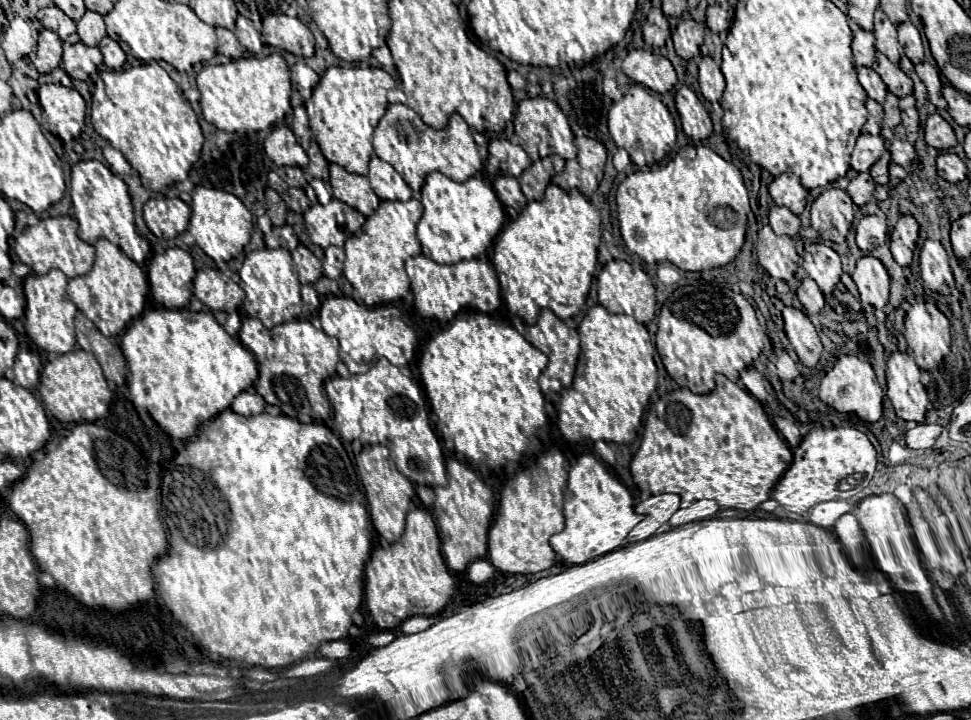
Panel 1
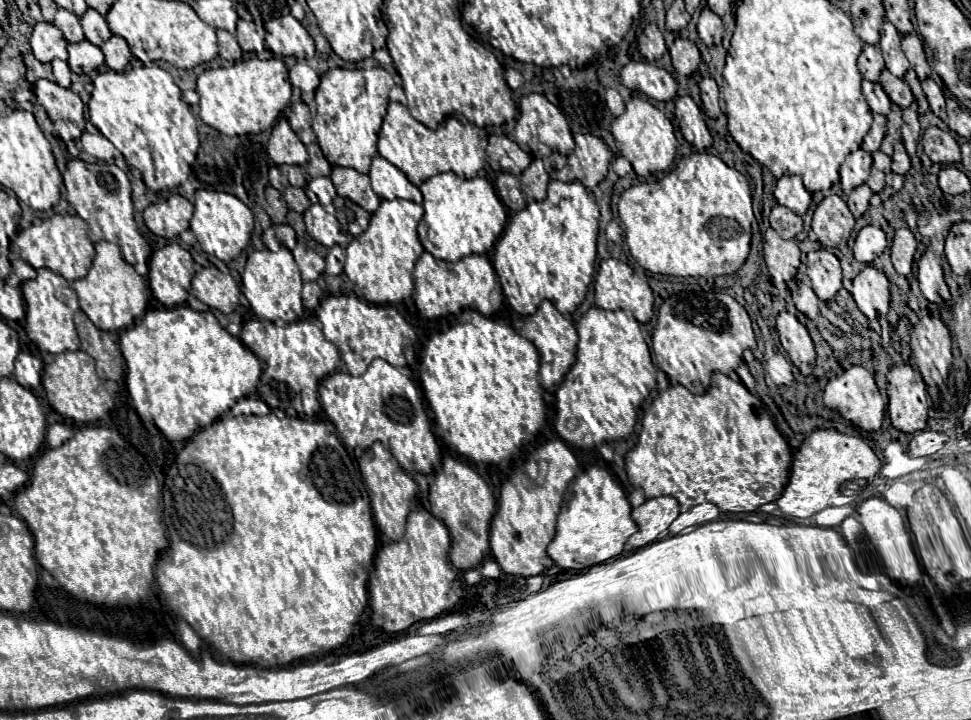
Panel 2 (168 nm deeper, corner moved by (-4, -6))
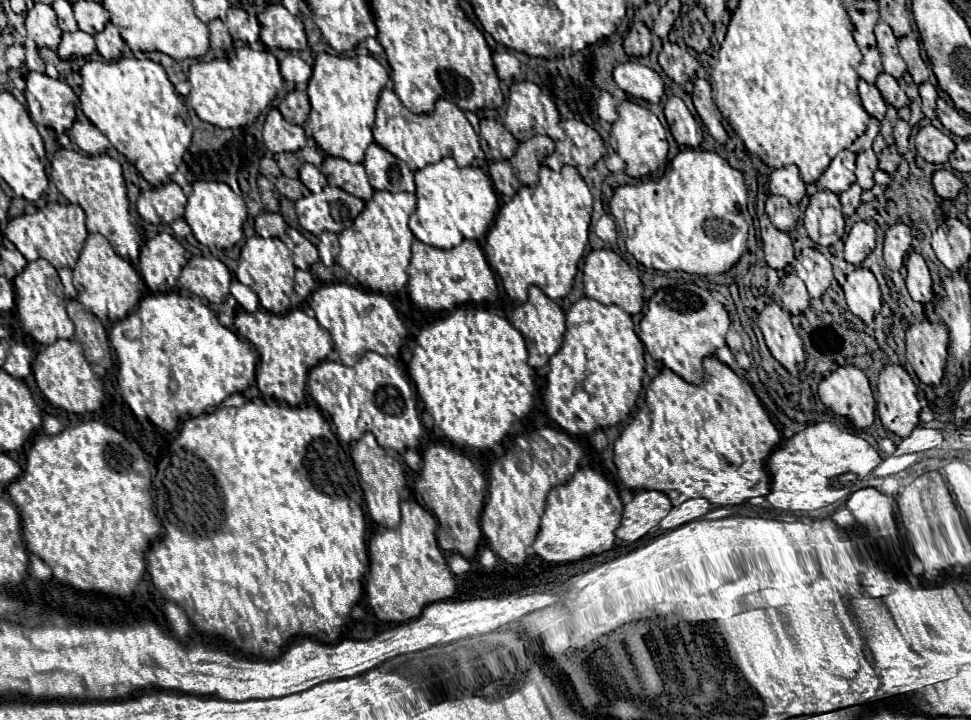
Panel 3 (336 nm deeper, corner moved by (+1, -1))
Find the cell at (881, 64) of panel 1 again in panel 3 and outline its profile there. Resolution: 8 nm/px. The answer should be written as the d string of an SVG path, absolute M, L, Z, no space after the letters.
M881 73L879 79L875 81L875 85L879 87L883 99L885 99L889 105L893 105L895 109L901 109L903 105L909 105L909 99L907 99L905 91L899 87L899 83L895 81L895 77L891 77L891 75L887 75L887 73Z

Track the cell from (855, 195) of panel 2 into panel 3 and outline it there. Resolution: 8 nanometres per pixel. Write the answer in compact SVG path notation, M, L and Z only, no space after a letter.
M853 183L847 191L843 191L843 193L839 195L845 215L853 215L855 209L861 205L861 191L863 191L863 189L861 189L857 183Z

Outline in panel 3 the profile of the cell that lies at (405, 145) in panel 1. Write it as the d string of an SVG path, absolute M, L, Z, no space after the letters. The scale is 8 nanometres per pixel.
M389 89L381 91L373 137L377 145L381 145L397 159L405 161L411 171L419 171L425 165L441 161L443 157L455 159L459 167L469 167L473 159L483 155L477 133L473 131L471 123L465 119L463 111L455 103L447 99L439 99L431 115L415 115L409 109L405 109L399 97Z

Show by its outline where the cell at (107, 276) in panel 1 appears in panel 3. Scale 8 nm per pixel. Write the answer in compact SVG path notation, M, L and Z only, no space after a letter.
M93 233L87 237L85 247L73 269L73 285L77 289L77 301L89 313L109 321L123 319L123 315L127 315L139 303L139 283L139 273L129 261L125 261L113 251L111 243L103 235Z

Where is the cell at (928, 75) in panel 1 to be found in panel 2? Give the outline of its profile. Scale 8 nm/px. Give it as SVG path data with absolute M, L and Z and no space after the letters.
M928 78L928 80L922 82L922 90L924 90L924 94L926 94L928 102L930 102L932 112L946 122L946 110L944 110L944 94L942 94L942 90L936 86L936 82L932 78Z

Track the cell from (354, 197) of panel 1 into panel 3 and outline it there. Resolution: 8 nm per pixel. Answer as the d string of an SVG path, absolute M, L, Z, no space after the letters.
M325 157L321 171L327 177L329 185L341 187L343 191L347 191L347 193L351 193L351 195L355 195L355 197L359 197L363 201L371 199L373 187L369 185L367 175L365 175L365 167L361 163L353 165L349 161L345 161L345 159Z

